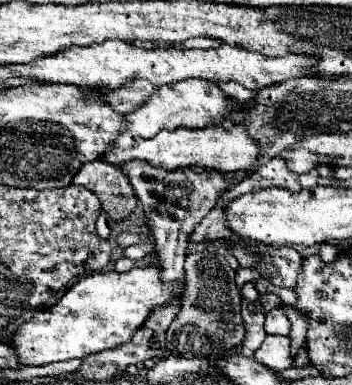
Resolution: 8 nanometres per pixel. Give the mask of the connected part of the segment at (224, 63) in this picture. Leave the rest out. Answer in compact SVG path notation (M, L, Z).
M108 39L108 43L96 43L92 47L72 47L64 49L58 55L36 59L34 63L28 63L28 77L44 81L44 83L68 83L76 87L96 87L106 85L110 89L120 87L132 79L148 79L156 87L170 85L182 79L200 77L208 81L236 81L244 85L246 89L260 91L272 83L280 83L286 79L296 77L310 77L314 73L316 59L306 55L284 55L284 57L266 57L260 53L246 51L242 47L230 47L222 45L220 49L140 49L132 43Z

